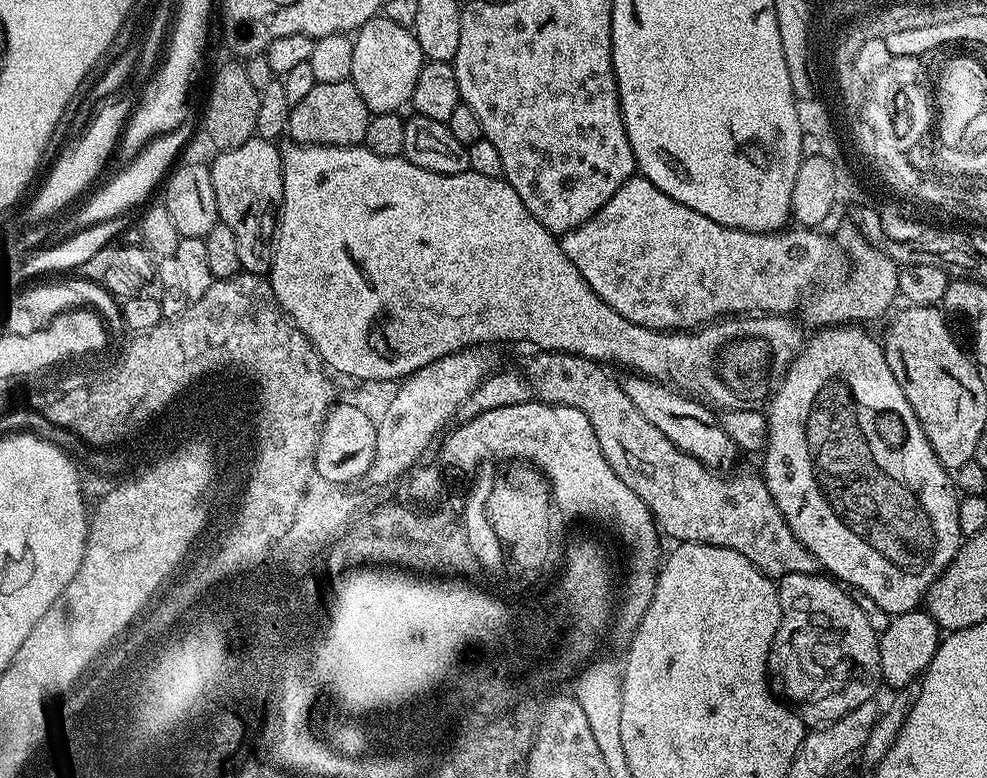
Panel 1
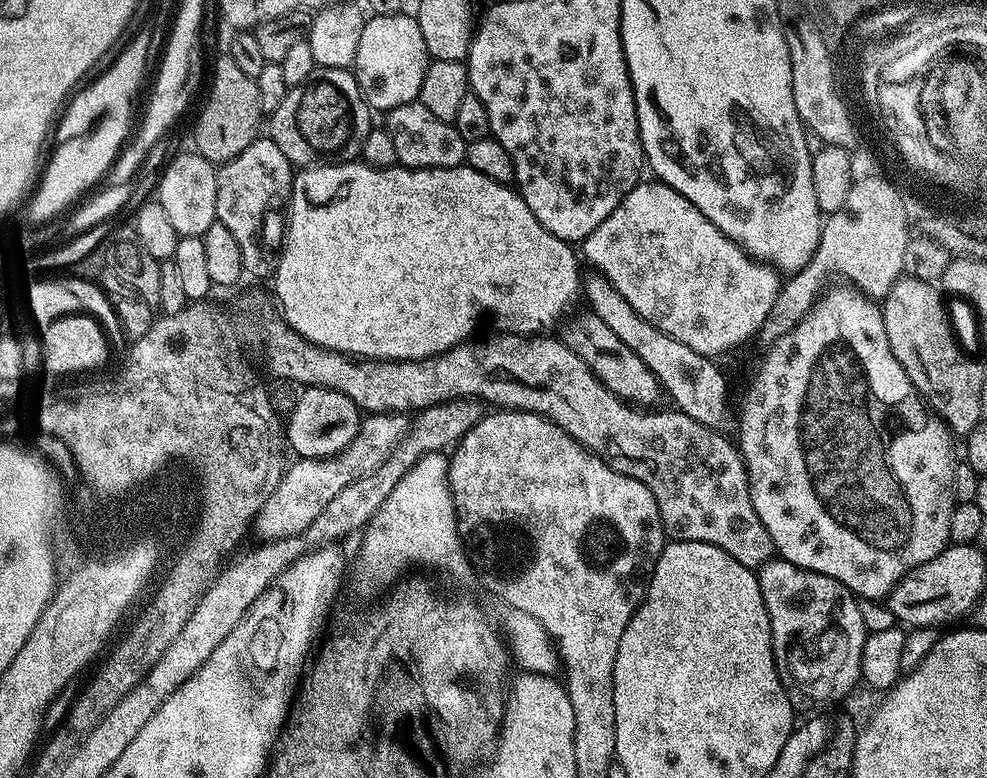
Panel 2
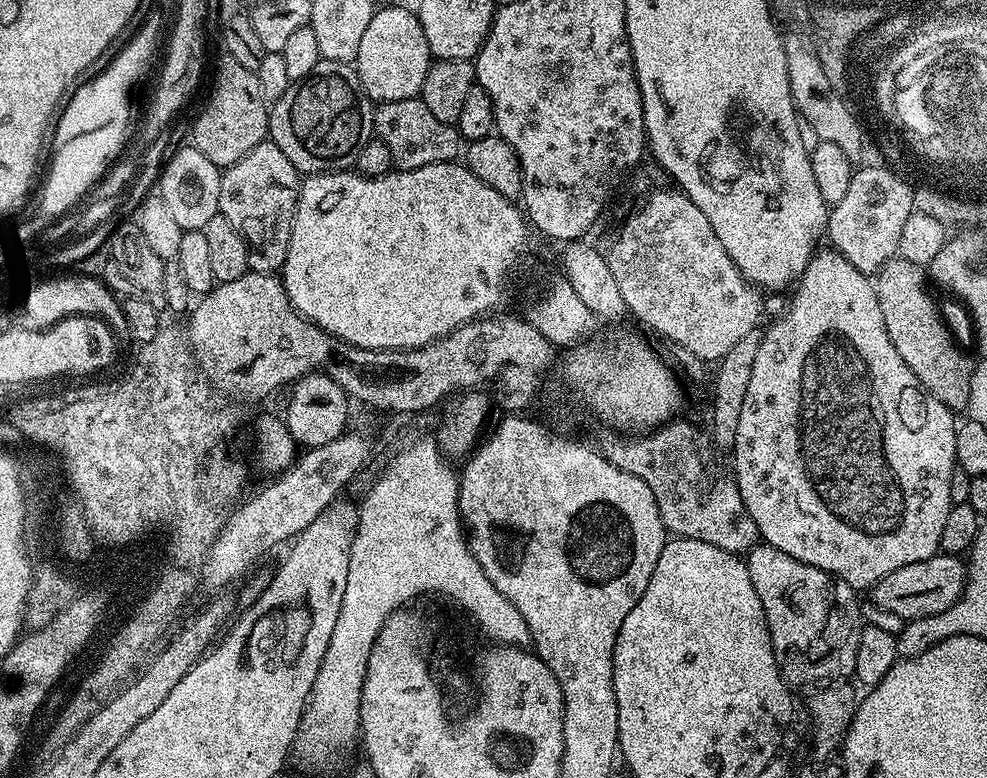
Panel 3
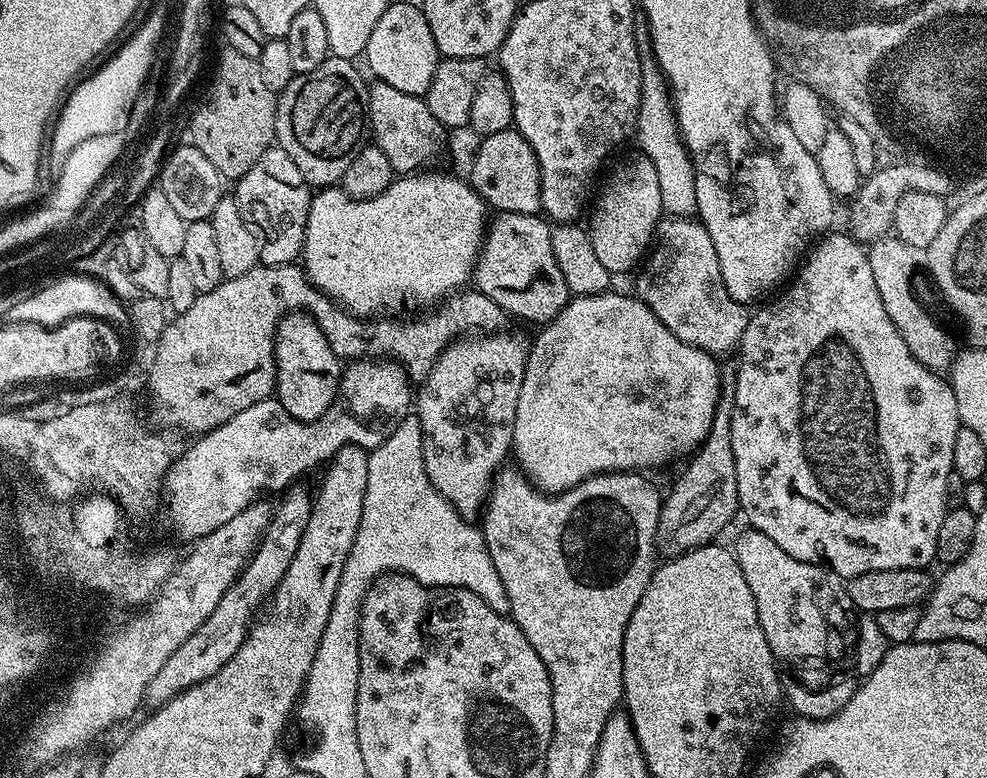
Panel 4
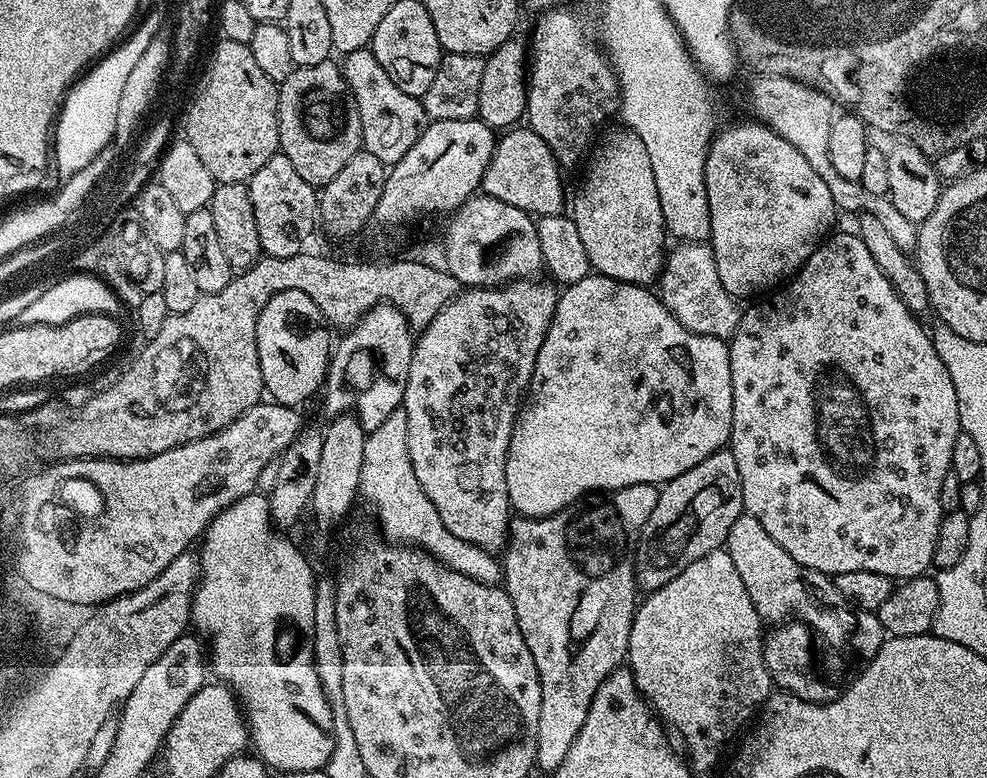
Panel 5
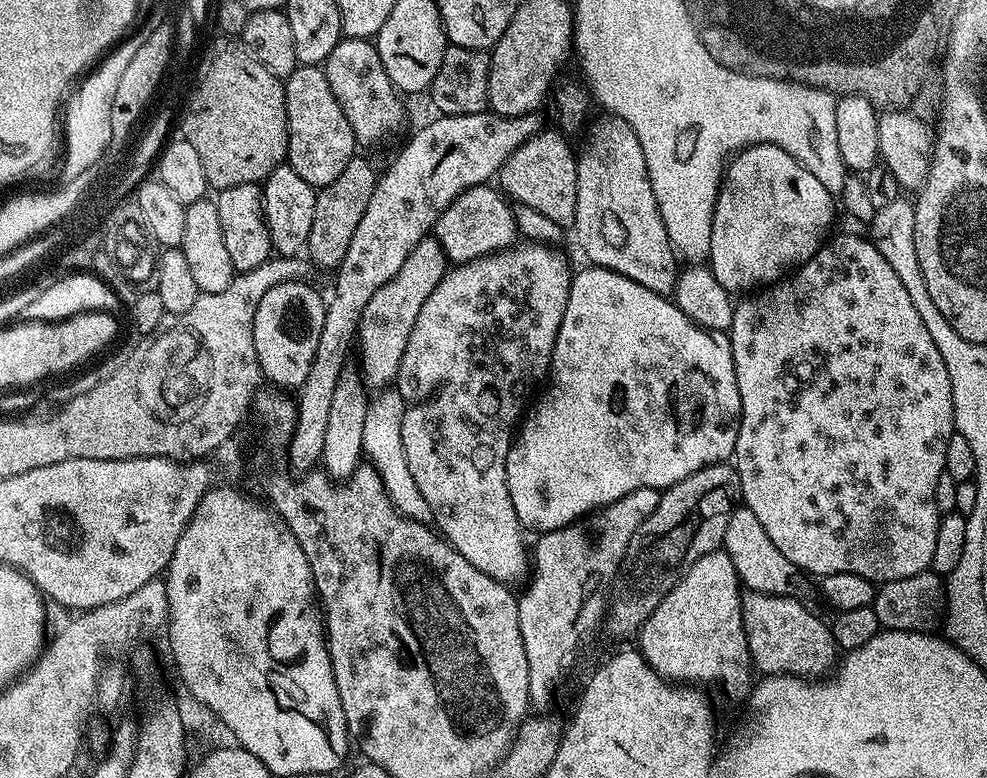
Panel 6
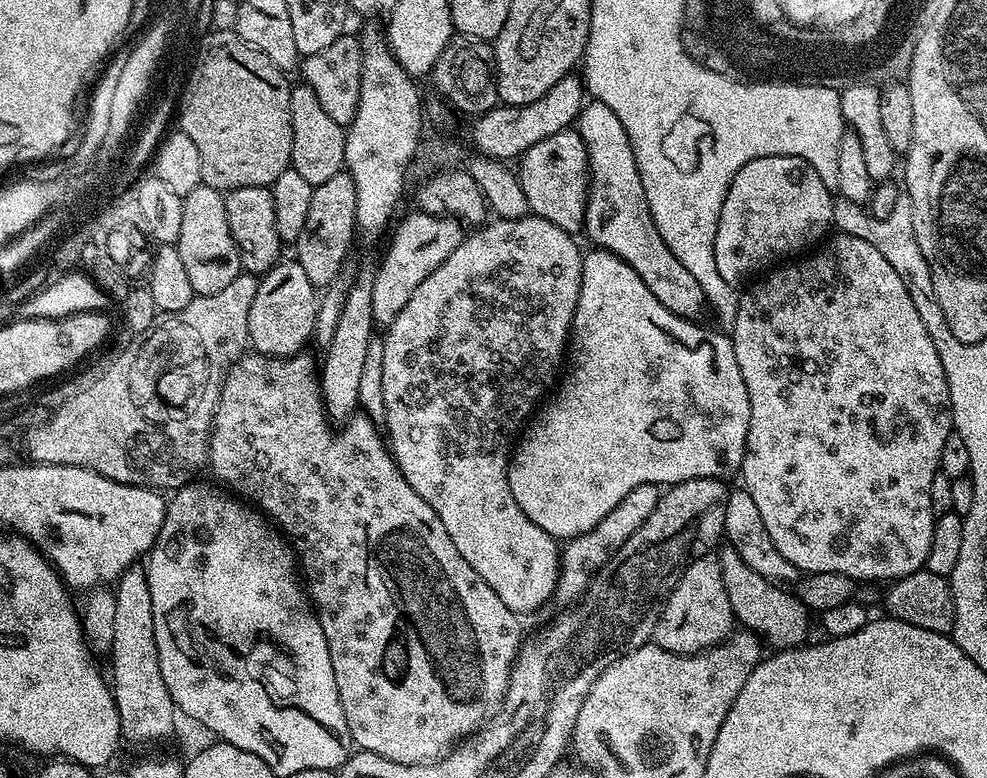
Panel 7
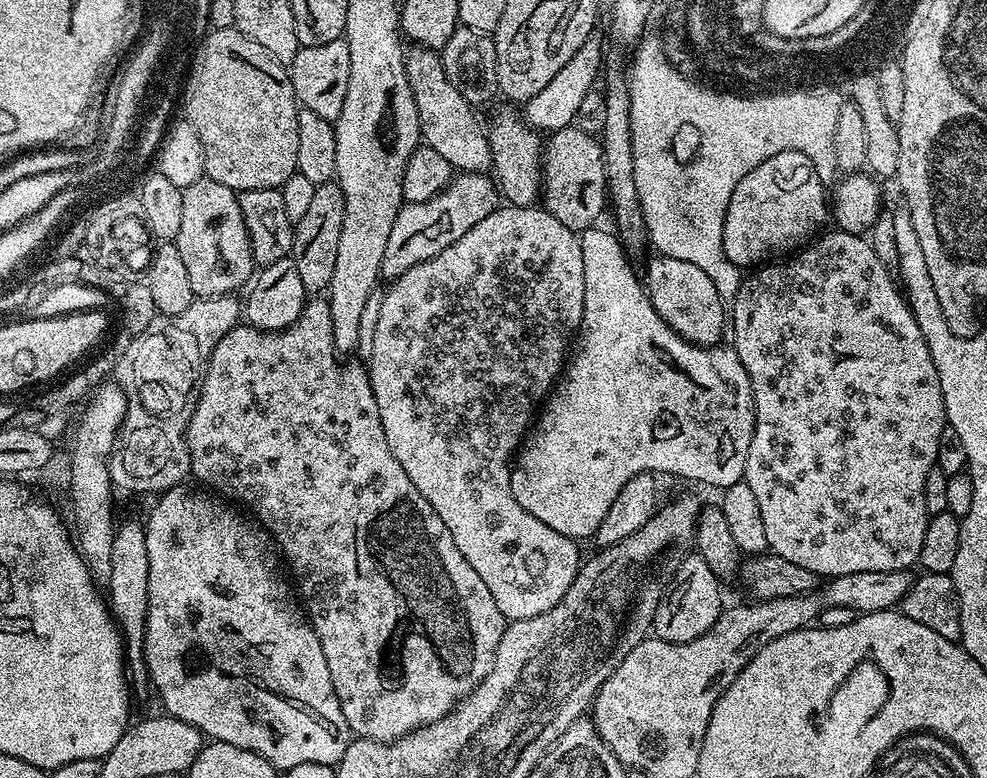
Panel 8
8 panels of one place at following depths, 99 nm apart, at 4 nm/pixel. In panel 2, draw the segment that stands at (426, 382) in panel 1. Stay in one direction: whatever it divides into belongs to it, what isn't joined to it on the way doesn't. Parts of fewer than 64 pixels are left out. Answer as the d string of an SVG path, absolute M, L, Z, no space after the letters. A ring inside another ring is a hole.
M374 412L365 415L360 421L360 433L350 442L350 446L344 452L323 460L306 460L296 458L287 465L284 477L278 482L274 494L266 499L258 517L258 528L265 532L269 541L281 540L287 536L299 536L326 510L326 506L346 486L352 482L358 482L366 474L378 470L382 462L396 449L401 438L410 427L407 415L394 412Z

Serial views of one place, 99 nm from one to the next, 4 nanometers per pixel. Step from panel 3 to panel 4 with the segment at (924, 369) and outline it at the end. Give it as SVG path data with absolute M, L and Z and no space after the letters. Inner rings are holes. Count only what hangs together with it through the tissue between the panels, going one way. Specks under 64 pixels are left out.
M889 234L873 240L867 245L870 271L874 273L874 282L878 286L878 294L882 297L882 306L886 306L886 314L890 314L890 322L902 334L902 342L910 346L910 354L922 362L932 372L943 373L951 369L956 361L958 345L948 337L948 332L920 305L918 297L912 293L912 275L916 272L916 256L918 249L902 242L900 237Z

